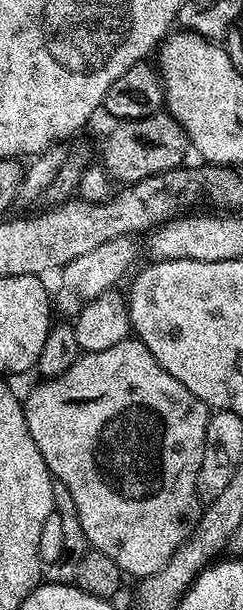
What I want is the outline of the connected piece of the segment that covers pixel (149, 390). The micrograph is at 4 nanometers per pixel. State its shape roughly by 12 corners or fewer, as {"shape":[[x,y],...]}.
{"shape":[[127,339],[24,401],[89,548],[156,575],[210,406]]}

